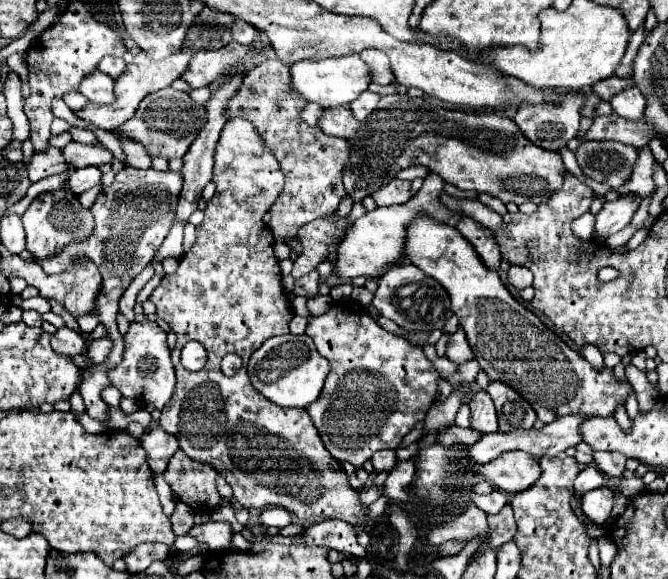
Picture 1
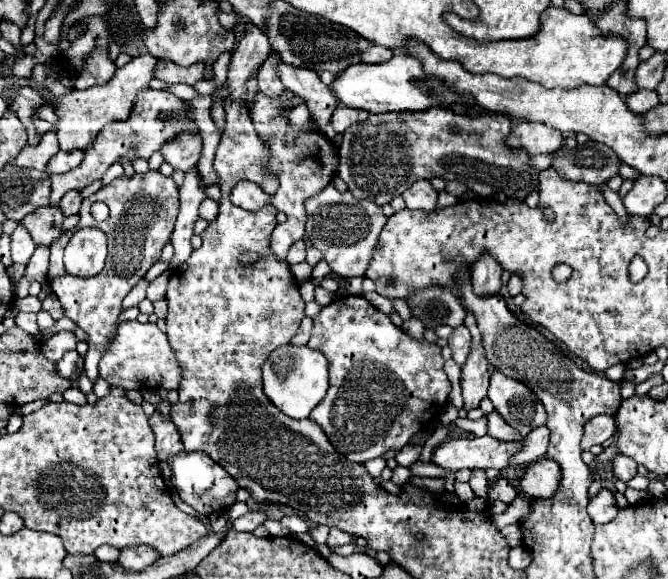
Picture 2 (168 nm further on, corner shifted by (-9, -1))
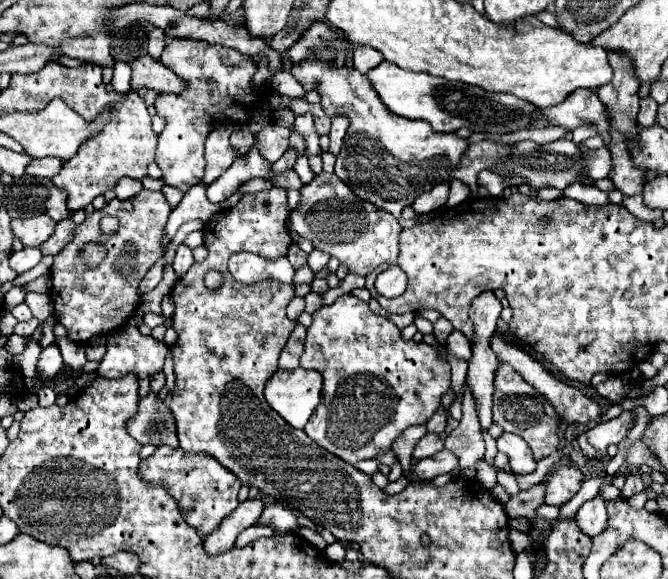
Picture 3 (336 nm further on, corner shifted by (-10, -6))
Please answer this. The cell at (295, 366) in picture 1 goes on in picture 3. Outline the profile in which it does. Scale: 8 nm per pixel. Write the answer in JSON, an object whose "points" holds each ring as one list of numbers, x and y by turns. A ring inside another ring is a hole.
{"points":[[302,367,298,369,290,369,290,371,282,371,278,369,266,383,264,389,264,397,268,401,268,405,286,421,290,423,294,429,304,429,304,425,308,423,312,411,316,409,316,405,320,403,320,391,322,391,322,377,318,371,306,371]]}

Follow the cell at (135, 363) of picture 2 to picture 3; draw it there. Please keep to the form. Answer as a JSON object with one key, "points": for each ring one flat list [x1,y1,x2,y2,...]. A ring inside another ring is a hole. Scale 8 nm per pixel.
{"points":[[138,327,114,331,106,341,106,355,98,365,98,375,118,379,126,373,136,373,140,379,162,371,168,347,154,337,144,337]]}

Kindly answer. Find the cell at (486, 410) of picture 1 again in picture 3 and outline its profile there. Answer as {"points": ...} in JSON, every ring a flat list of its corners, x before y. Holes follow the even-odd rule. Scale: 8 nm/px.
{"points":[[504,433,496,441,496,445,498,445,498,451,502,451,508,457,508,461,510,461,510,465,512,465,512,469,516,473,526,475,526,473,532,473,536,469,536,461,532,457,532,449,518,435]]}

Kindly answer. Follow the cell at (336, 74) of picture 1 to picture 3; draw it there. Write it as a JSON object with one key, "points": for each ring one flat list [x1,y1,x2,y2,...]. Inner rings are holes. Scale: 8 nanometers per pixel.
{"points":[[382,61,368,71,368,77,378,91,382,103,396,115,406,119,424,119,436,133,456,133,460,127,468,127,474,133,508,133,516,129,528,129,536,105,516,99,508,93,488,93,480,87,466,83,450,83,428,73,412,73,396,67,390,61]]}

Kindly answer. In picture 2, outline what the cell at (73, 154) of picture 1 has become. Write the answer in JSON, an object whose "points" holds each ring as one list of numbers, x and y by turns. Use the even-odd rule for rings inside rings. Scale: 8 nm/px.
{"points":[[81,150,59,152,55,158,51,158,51,162,49,162,49,172,51,172,51,174,63,174,63,172,67,172,67,170,75,170,81,160,83,160,83,152,81,152]]}

